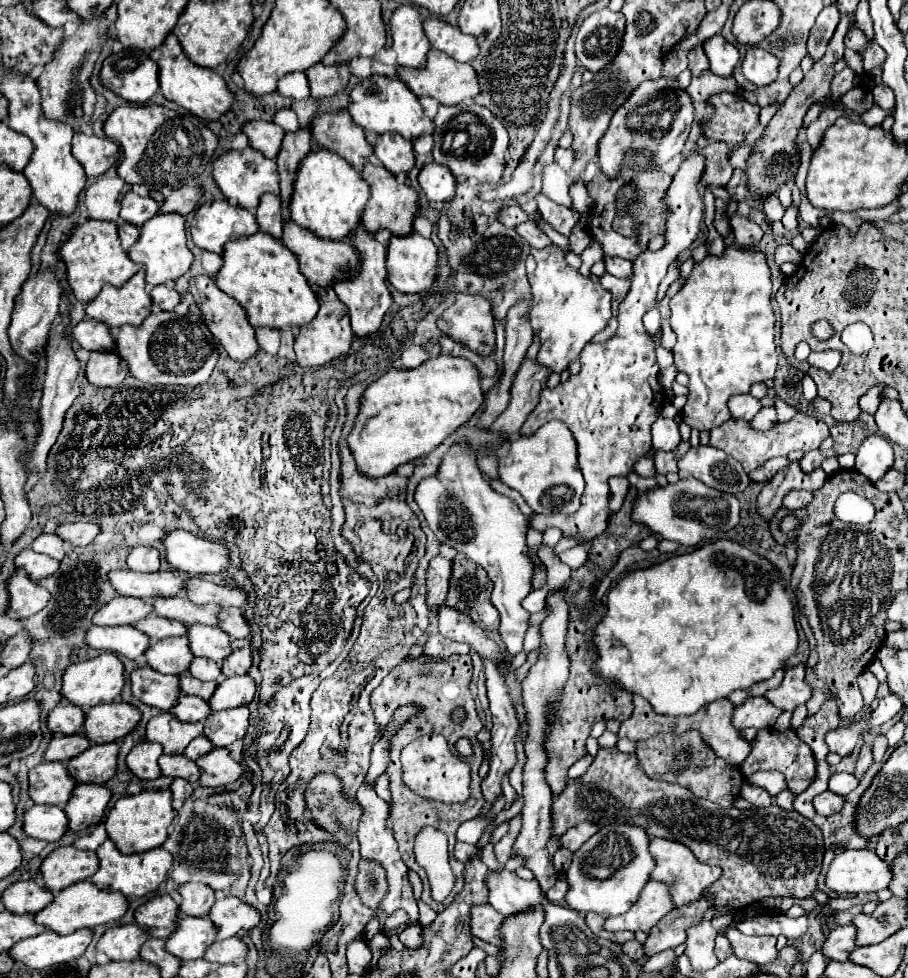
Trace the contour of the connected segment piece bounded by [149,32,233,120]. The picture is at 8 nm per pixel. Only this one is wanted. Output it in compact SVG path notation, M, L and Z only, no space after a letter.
M173 32L165 38L165 42L159 48L153 48L149 52L149 58L155 60L159 66L159 86L167 100L183 106L185 110L193 112L203 120L217 120L223 112L231 108L233 94L227 90L225 80L211 68L201 68L189 62L189 58L181 50L181 44Z

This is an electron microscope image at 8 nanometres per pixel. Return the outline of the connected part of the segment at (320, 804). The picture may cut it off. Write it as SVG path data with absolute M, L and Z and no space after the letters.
M321 772L317 774L305 790L307 810L311 820L327 830L327 832L357 832L359 818L363 816L363 808L357 800L347 800L341 794L341 780L335 774Z

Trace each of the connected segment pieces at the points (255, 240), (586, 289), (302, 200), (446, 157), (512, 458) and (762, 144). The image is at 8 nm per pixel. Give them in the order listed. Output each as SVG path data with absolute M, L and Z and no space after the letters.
M257 232L241 240L229 240L223 250L223 266L215 274L215 284L235 298L247 312L247 320L253 328L289 328L309 324L317 310L319 302L305 276L297 268L297 258L273 236Z
M549 244L543 250L533 250L537 268L529 274L529 284L533 292L533 308L529 312L533 332L541 338L541 350L537 360L553 372L561 374L569 362L579 360L579 354L591 338L601 332L611 320L611 296L609 292L593 282L591 278L579 274L565 262L565 250Z
M319 148L311 150L297 168L289 210L293 222L309 228L317 236L343 240L353 232L353 228L359 226L359 218L367 200L369 186L365 184L361 174L353 166L349 166L347 160L343 160L339 154L327 148Z
M459 102L455 106L439 106L433 118L433 158L435 162L447 166L455 176L465 174L469 180L499 184L505 170L505 154L509 146L509 136L505 126L483 106L475 102Z
M559 420L547 422L533 436L519 436L507 444L507 452L499 458L501 482L515 488L535 514L575 512L583 494L585 482L577 466L577 444L565 424Z
M843 16L837 30L835 30L835 34L833 34L833 40L829 42L829 48L827 48L825 56L817 64L813 64L811 72L805 74L803 82L793 88L793 92L789 94L785 104L777 110L777 114L773 116L773 120L769 122L769 126L763 132L765 140L759 138L757 144L753 146L753 148L757 148L757 152L753 152L753 156L749 156L747 166L745 166L745 176L747 176L747 184L749 184L751 192L755 192L759 198L763 198L767 194L775 194L781 184L785 184L791 176L795 176L795 172L799 168L799 156L797 156L797 150L795 150L797 132L803 124L803 116L809 110L809 106L813 102L819 102L819 100L829 96L829 86L831 86L831 80L835 76L833 64L843 56L843 50L845 50L843 40L845 40L845 34L847 34L849 26L853 26L853 20Z

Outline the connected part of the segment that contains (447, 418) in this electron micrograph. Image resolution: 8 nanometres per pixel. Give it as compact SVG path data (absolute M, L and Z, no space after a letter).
M437 356L411 370L391 368L367 386L359 398L359 414L347 436L357 470L369 478L391 474L397 466L427 456L483 404L477 368L457 356Z

